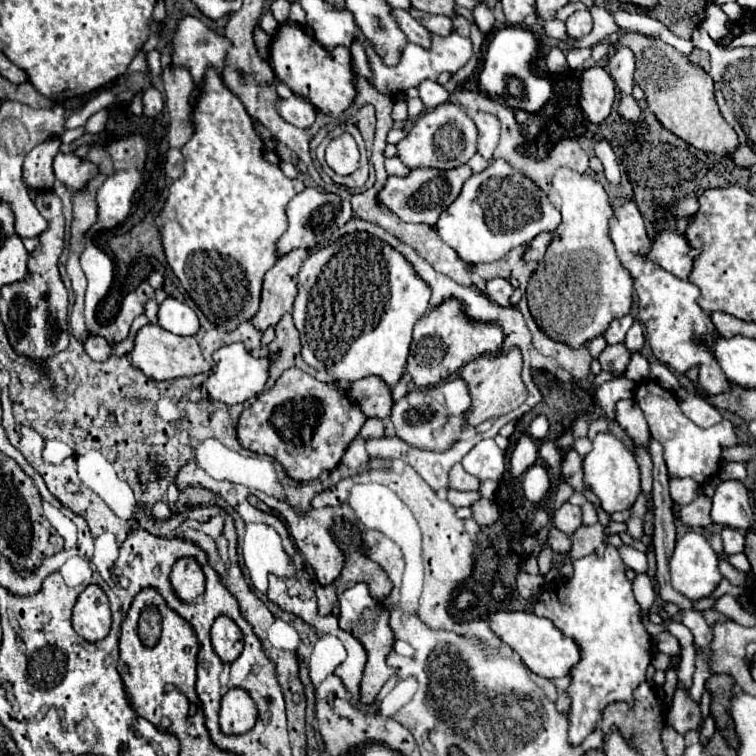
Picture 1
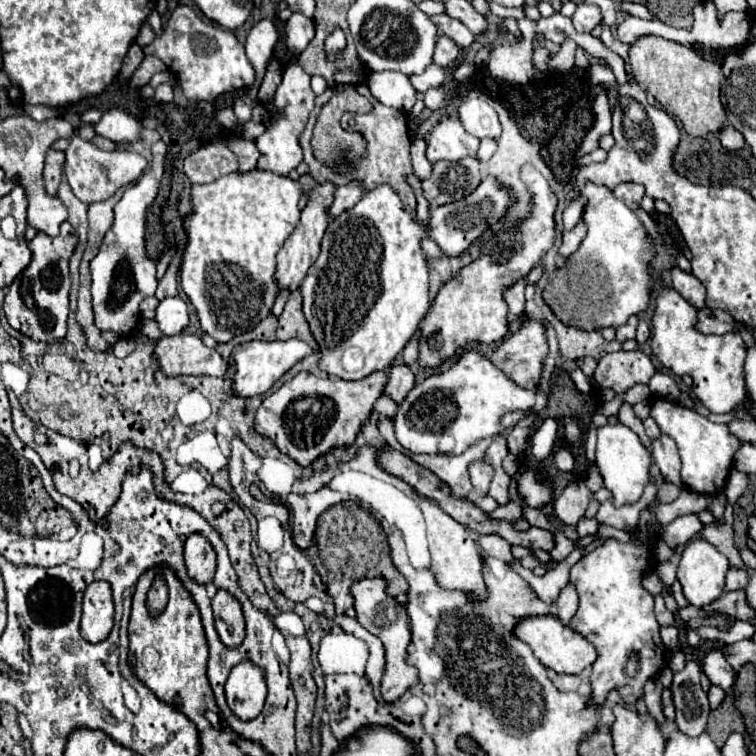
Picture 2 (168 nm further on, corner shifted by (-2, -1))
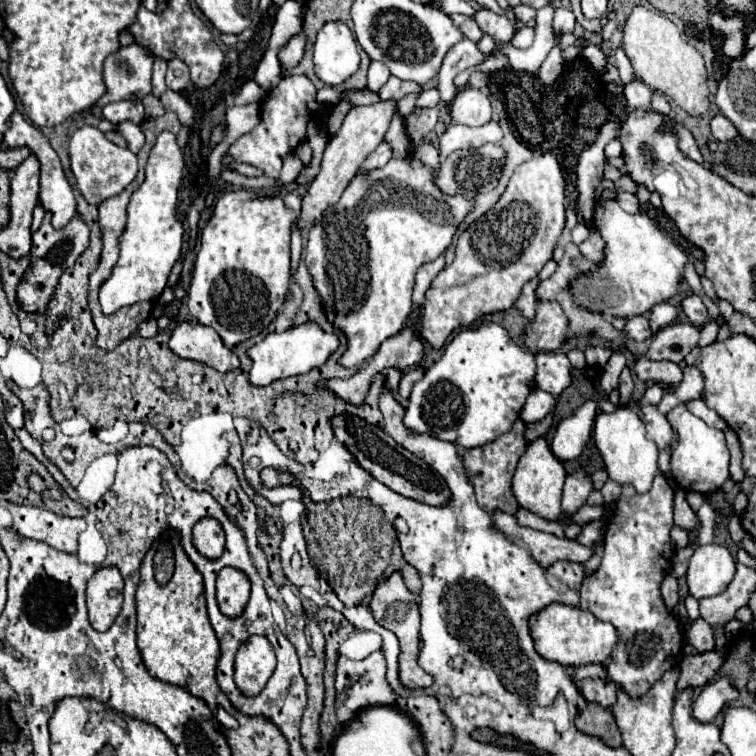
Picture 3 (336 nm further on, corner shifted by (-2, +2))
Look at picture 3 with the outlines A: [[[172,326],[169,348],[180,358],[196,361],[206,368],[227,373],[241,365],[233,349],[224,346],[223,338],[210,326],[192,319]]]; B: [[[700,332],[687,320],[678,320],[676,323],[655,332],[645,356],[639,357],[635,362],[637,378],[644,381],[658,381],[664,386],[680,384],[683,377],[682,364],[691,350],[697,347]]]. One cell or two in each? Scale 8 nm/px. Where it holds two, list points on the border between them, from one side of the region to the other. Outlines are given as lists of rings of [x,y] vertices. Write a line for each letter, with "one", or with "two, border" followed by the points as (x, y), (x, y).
A: one
B: two, border (643, 356), (662, 360), (681, 364)

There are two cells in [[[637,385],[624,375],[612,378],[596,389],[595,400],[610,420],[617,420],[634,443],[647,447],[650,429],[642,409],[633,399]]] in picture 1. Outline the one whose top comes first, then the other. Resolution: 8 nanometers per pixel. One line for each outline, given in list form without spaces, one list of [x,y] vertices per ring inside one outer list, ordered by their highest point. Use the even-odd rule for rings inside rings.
[[[624,375],[603,382],[596,389],[595,400],[610,420],[617,420],[615,406],[619,400],[633,399],[637,383]]]
[[[635,399],[619,400],[615,409],[619,426],[634,443],[647,447],[651,437],[650,429],[642,409],[637,405]]]

